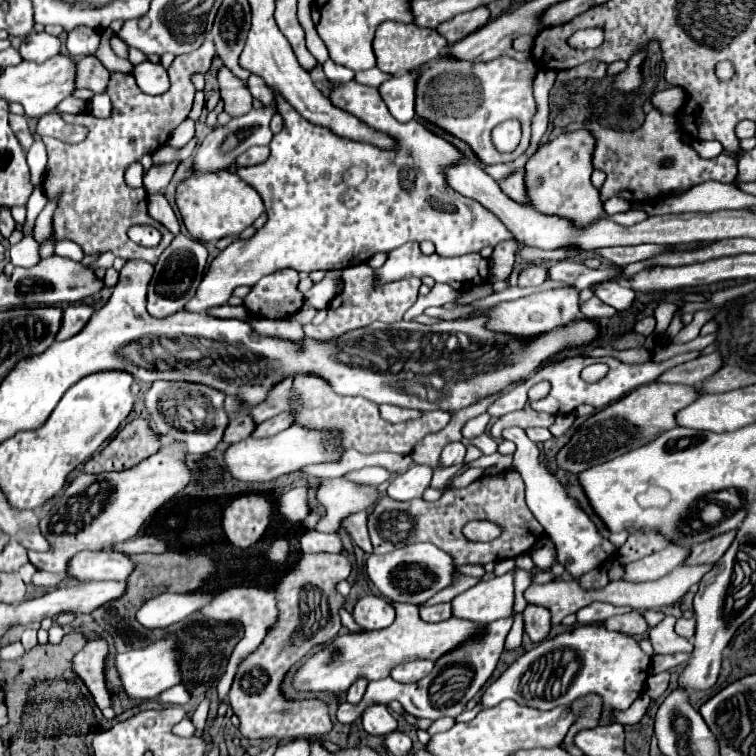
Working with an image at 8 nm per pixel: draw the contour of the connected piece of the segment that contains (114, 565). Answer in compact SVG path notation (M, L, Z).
M78 552L66 568L68 578L76 580L126 580L134 564L120 552Z

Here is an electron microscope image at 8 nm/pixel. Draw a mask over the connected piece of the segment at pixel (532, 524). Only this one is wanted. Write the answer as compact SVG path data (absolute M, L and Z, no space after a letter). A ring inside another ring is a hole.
M516 470L510 472L502 472L498 476L482 476L476 482L472 482L468 488L462 490L446 490L442 494L440 500L436 502L424 502L424 500L408 500L408 502L398 502L392 500L388 496L380 496L380 500L376 502L374 510L368 516L368 530L370 530L370 540L374 546L376 554L386 554L392 552L394 548L402 548L410 542L432 542L438 548L442 548L444 552L448 552L454 560L456 566L460 564L488 564L492 560L504 560L504 558L516 558L524 552L530 552L532 546L540 540L544 528L540 528L538 520L532 516L532 512L526 506L524 500L524 482L520 480L520 474ZM470 520L488 520L494 522L496 526L502 528L502 534L492 540L492 542L470 542L464 534L462 528L470 522Z

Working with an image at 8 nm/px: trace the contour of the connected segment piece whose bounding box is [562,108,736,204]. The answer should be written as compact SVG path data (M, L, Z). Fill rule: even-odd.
M650 110L646 114L646 122L636 132L614 132L596 122L572 122L562 128L562 132L572 132L572 128L588 128L592 136L596 136L596 152L594 152L594 168L606 174L606 182L600 190L600 198L606 200L610 196L620 196L628 202L640 204L654 200L656 196L664 196L670 190L686 190L694 184L702 184L708 180L716 182L732 182L736 178L736 158L722 152L716 158L700 158L692 146L684 146L680 140L680 122L674 114L664 114L660 110ZM664 158L672 158L672 166L662 168L660 162Z

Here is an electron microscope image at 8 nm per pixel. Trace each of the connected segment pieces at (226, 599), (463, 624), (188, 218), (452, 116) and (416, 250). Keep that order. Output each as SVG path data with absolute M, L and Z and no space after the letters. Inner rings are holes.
M236 586L236 588L228 588L228 590L222 590L222 592L216 592L214 598L206 606L202 606L198 612L204 614L206 618L214 620L214 622L238 620L238 622L244 624L244 630L246 630L244 638L235 646L230 658L228 658L226 672L216 683L219 702L222 703L228 695L240 662L246 658L246 654L250 654L264 640L268 628L274 624L274 620L276 620L276 600L274 600L274 594L270 590L256 588L256 586Z
M392 602L398 604L398 612L396 612L396 620L392 626L384 628L384 630L376 630L376 632L348 632L348 634L340 634L336 636L332 642L328 644L320 644L314 648L314 652L310 656L306 656L306 662L302 666L298 666L292 674L292 688L300 690L300 692L346 692L356 680L358 676L372 680L382 680L390 676L390 670L396 668L402 662L412 662L412 660L436 660L440 658L444 652L456 648L458 644L462 644L464 640L468 640L472 634L482 632L484 624L476 624L470 620L460 620L460 618L448 618L444 622L424 622L418 614L418 606L414 604L400 604L400 602Z
M234 170L188 176L176 192L176 204L186 230L198 242L216 242L224 236L240 236L264 212L260 194L246 184Z
M444 52L430 64L412 70L418 74L416 116L430 124L436 124L442 130L448 130L448 134L466 142L484 166L514 162L530 148L530 118L536 110L530 80L534 68L534 62L518 62L510 56L500 56L496 60L480 64L468 64L466 60L456 60L454 56ZM512 118L520 120L522 124L520 146L512 154L496 152L490 140L490 132L496 124Z
M404 244L392 252L388 252L388 258L382 268L374 272L374 284L386 284L405 278L424 278L432 276L436 282L444 282L452 286L454 290L470 290L472 286L484 284L488 280L488 260L480 254L468 254L468 256L440 256L440 254L422 254L418 244Z

